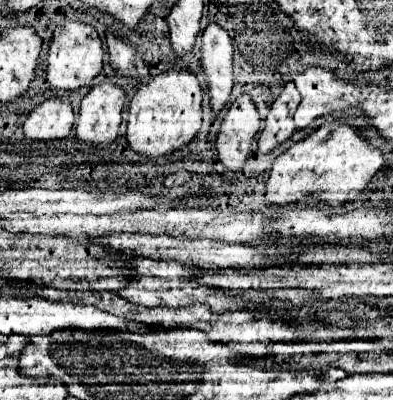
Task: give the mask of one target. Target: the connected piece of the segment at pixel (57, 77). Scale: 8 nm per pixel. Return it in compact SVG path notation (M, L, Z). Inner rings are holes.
M67 21L55 29L47 55L47 81L51 89L69 93L81 87L89 87L89 83L101 73L101 69L103 69L103 47L97 31L91 25Z

